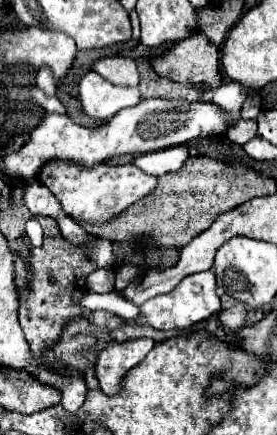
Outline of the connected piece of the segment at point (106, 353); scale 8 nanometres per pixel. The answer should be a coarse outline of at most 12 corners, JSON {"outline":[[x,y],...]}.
{"outline":[[137,337],[109,343],[95,375],[105,395],[117,395],[123,377],[139,365],[155,341]]}

